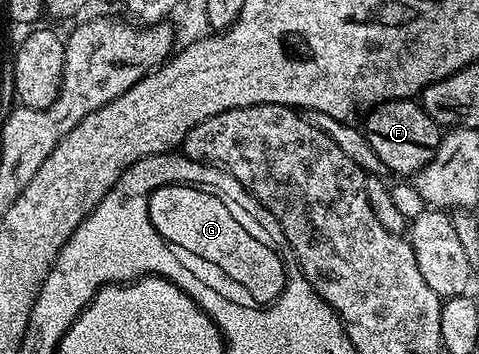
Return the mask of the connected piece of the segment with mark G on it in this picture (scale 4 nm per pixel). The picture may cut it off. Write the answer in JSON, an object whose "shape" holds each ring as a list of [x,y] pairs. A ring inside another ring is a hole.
{"shape":[[[162,185],[160,189],[151,192],[147,199],[147,210],[153,227],[162,237],[171,237],[171,241],[179,241],[179,245],[187,245],[187,249],[195,249],[195,253],[203,253],[203,257],[211,257],[211,261],[223,265],[223,269],[227,269],[231,277],[243,281],[243,285],[247,285],[247,289],[251,289],[251,293],[259,297],[260,307],[270,305],[281,295],[289,276],[288,270],[283,270],[284,258],[275,253],[273,247],[261,243],[261,239],[257,239],[255,228],[245,227],[240,223],[233,211],[229,211],[229,207],[225,207],[225,203],[217,199],[217,195],[206,189],[197,189],[194,185]]]}

